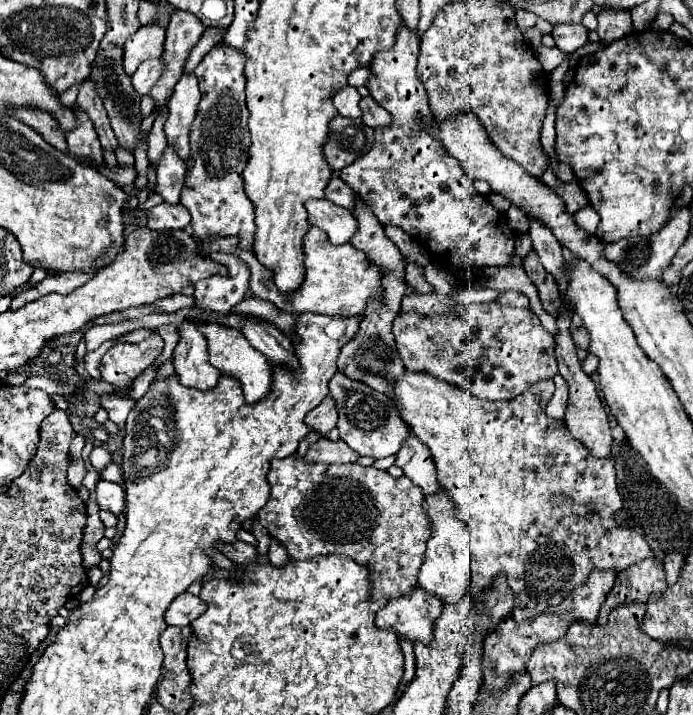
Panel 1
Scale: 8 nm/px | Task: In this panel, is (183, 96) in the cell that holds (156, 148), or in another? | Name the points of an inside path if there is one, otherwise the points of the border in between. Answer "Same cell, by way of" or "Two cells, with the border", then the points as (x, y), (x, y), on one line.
Two cells, with the border (166, 105), (169, 111), (169, 117), (165, 122), (164, 131), (165, 136), (167, 137), (168, 145)

